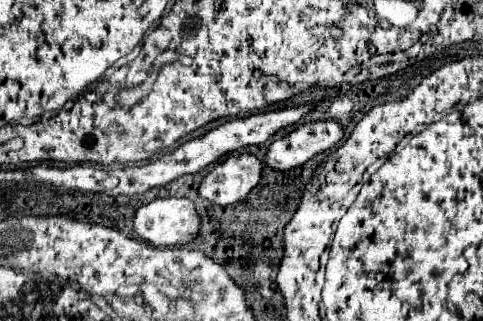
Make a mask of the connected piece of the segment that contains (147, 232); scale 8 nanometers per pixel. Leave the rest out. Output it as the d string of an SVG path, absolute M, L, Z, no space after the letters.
M159 198L135 212L135 232L151 246L175 246L193 240L199 232L199 216L187 198Z

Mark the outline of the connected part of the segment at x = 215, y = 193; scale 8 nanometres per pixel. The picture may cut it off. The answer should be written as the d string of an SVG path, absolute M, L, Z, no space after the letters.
M231 154L203 178L199 198L217 206L235 204L259 184L261 168L261 160L253 154Z

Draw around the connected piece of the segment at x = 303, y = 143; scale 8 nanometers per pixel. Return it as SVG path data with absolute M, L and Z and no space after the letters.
M335 120L305 122L269 146L265 166L271 170L289 170L301 166L315 154L335 146L341 136L343 128Z

